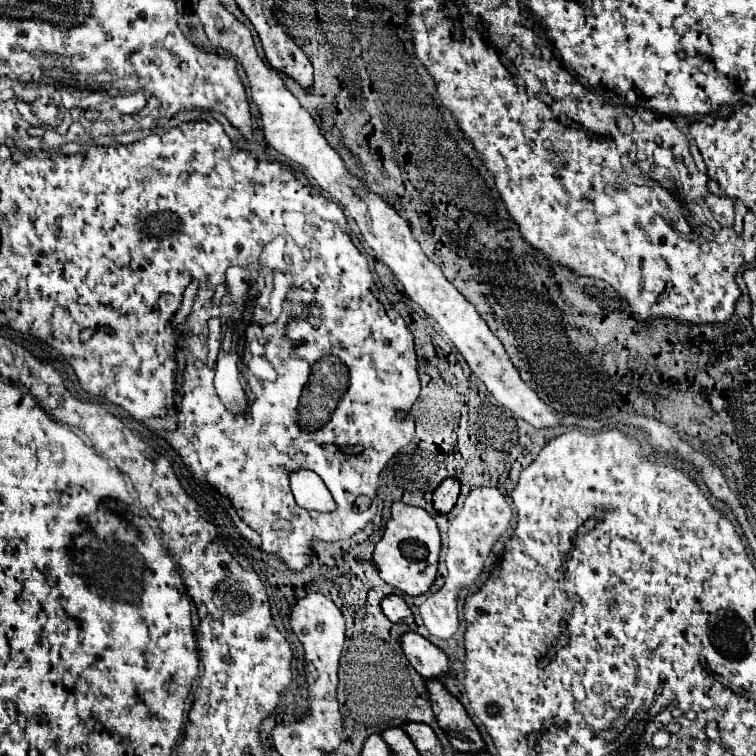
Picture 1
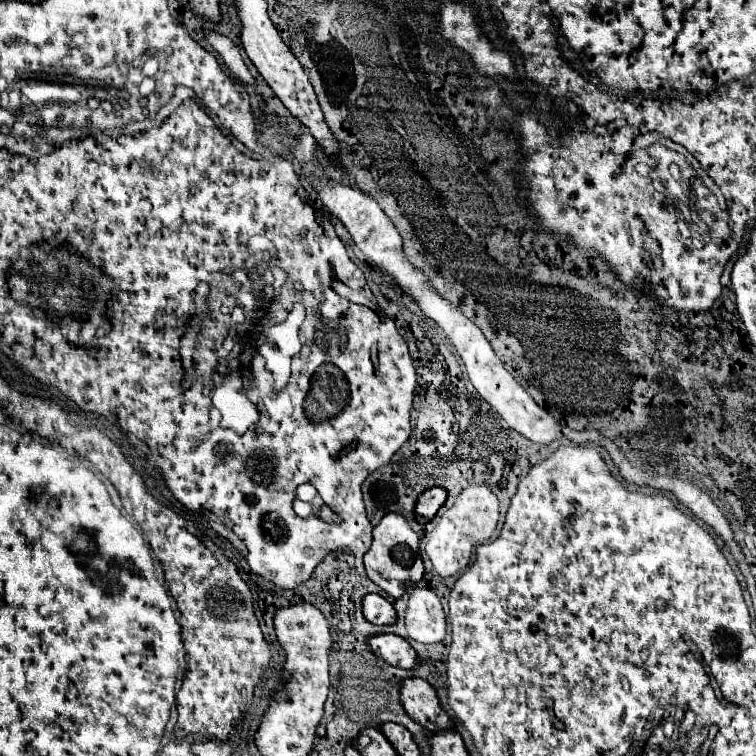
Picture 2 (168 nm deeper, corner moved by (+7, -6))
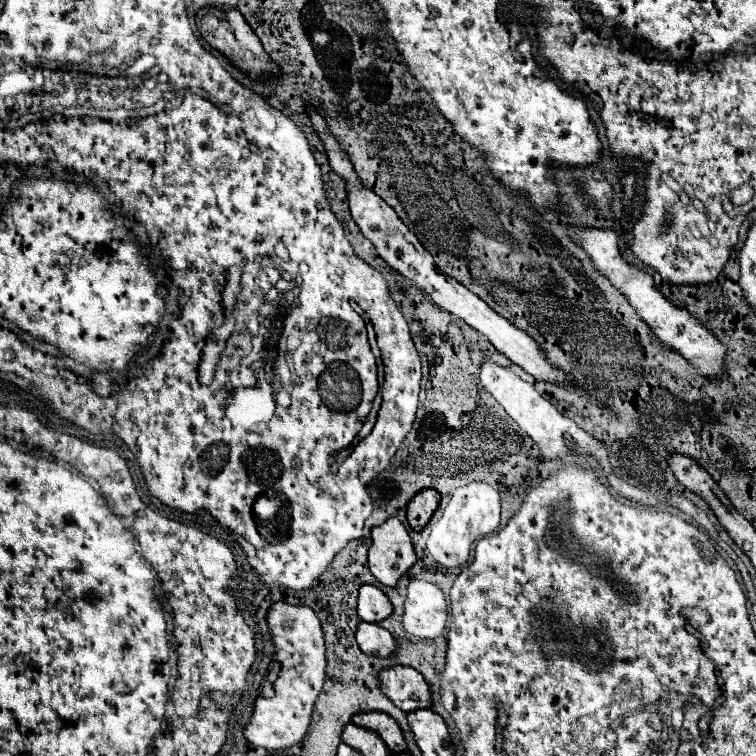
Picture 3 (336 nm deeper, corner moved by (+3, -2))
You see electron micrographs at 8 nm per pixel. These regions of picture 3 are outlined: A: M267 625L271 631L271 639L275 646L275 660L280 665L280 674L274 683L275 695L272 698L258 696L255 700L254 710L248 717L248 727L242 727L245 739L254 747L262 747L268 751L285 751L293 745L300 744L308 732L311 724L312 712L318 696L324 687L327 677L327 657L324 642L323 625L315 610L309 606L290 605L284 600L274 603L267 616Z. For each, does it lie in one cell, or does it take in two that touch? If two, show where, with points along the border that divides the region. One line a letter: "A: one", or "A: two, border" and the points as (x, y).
A: one

